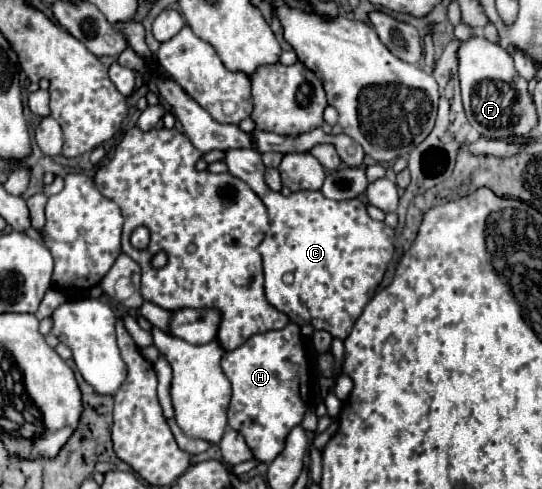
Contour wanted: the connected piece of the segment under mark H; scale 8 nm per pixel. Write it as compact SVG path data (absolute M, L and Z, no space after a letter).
M289 322L281 330L255 334L237 350L225 352L221 368L233 386L227 412L229 426L245 438L259 462L273 462L283 450L285 436L291 428L301 424L307 410L307 404L301 398L301 378L307 376L307 358L299 326Z

